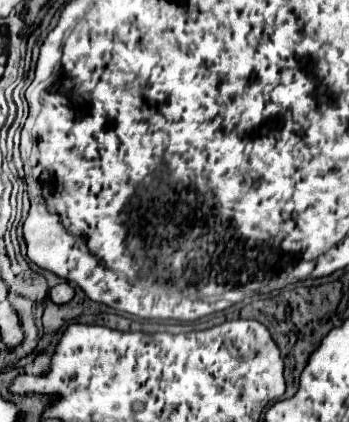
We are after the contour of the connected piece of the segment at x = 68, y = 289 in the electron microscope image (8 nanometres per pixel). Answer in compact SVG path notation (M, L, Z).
M66 282L64 284L58 284L58 286L54 286L50 290L50 298L56 304L66 304L66 302L70 302L74 298L74 288L70 284L66 284Z

